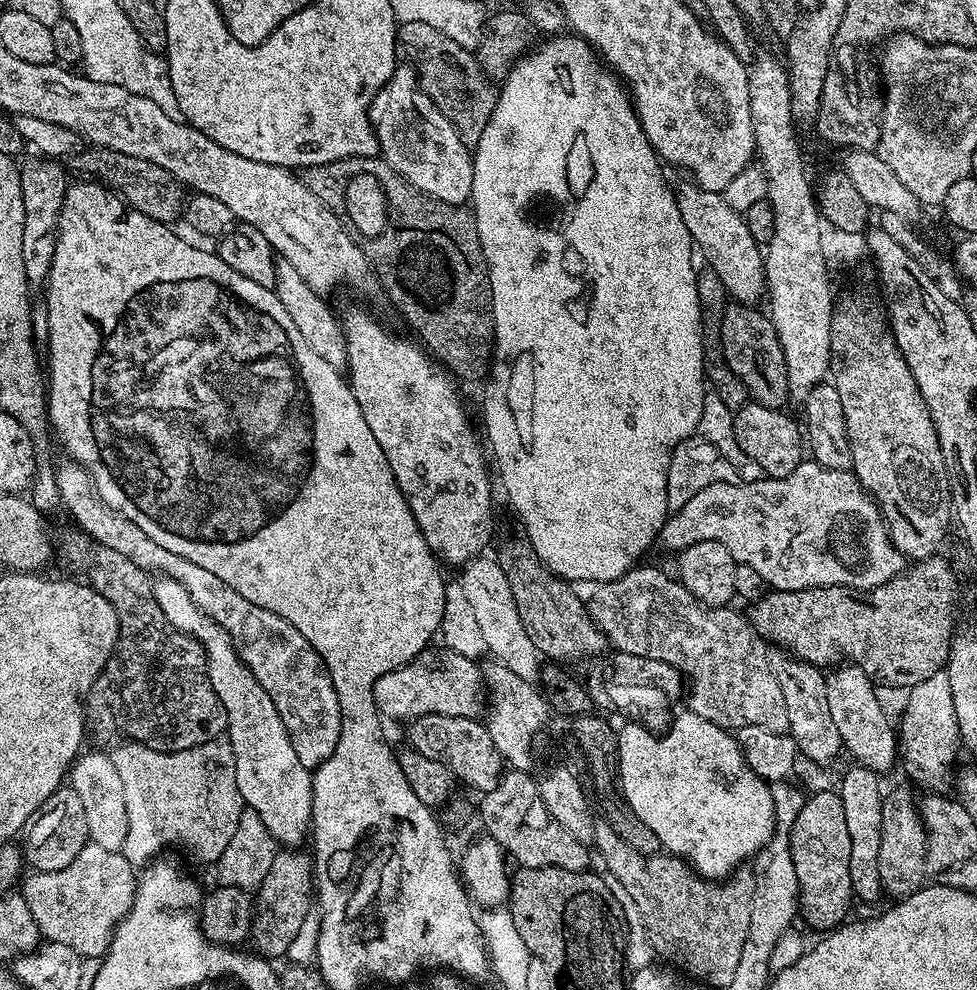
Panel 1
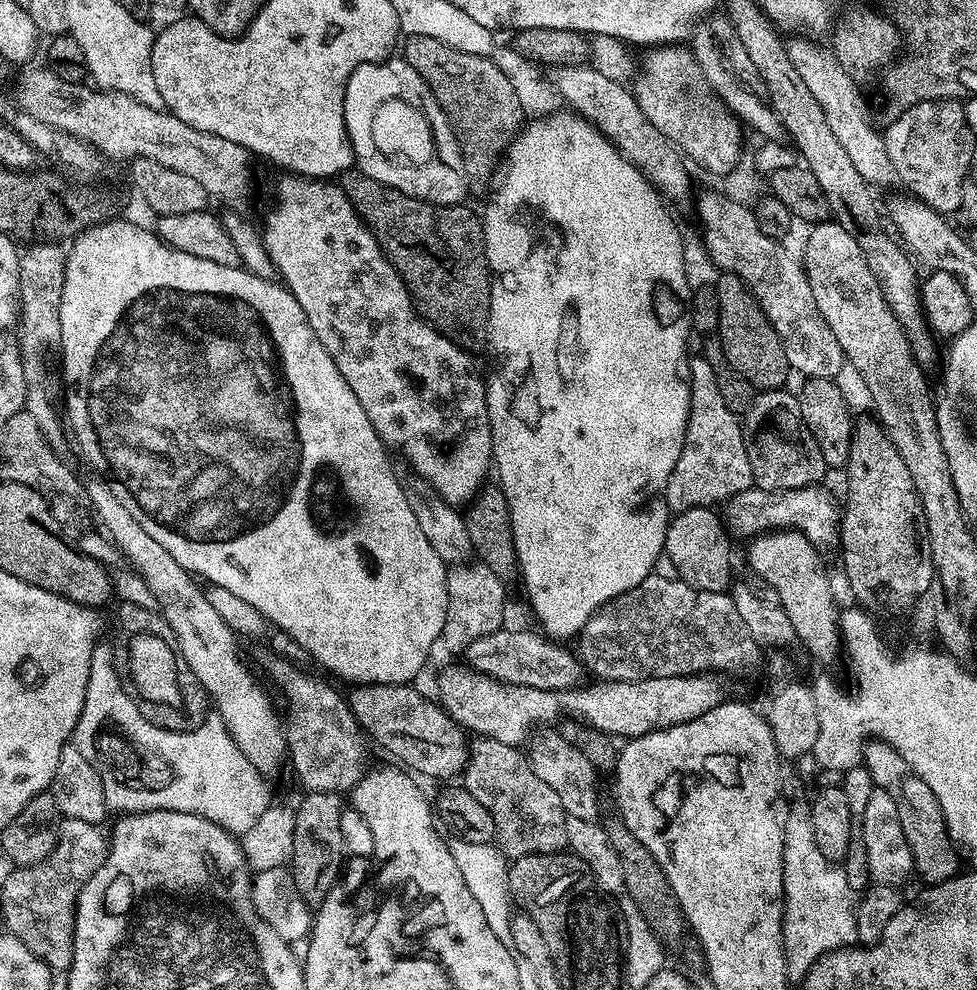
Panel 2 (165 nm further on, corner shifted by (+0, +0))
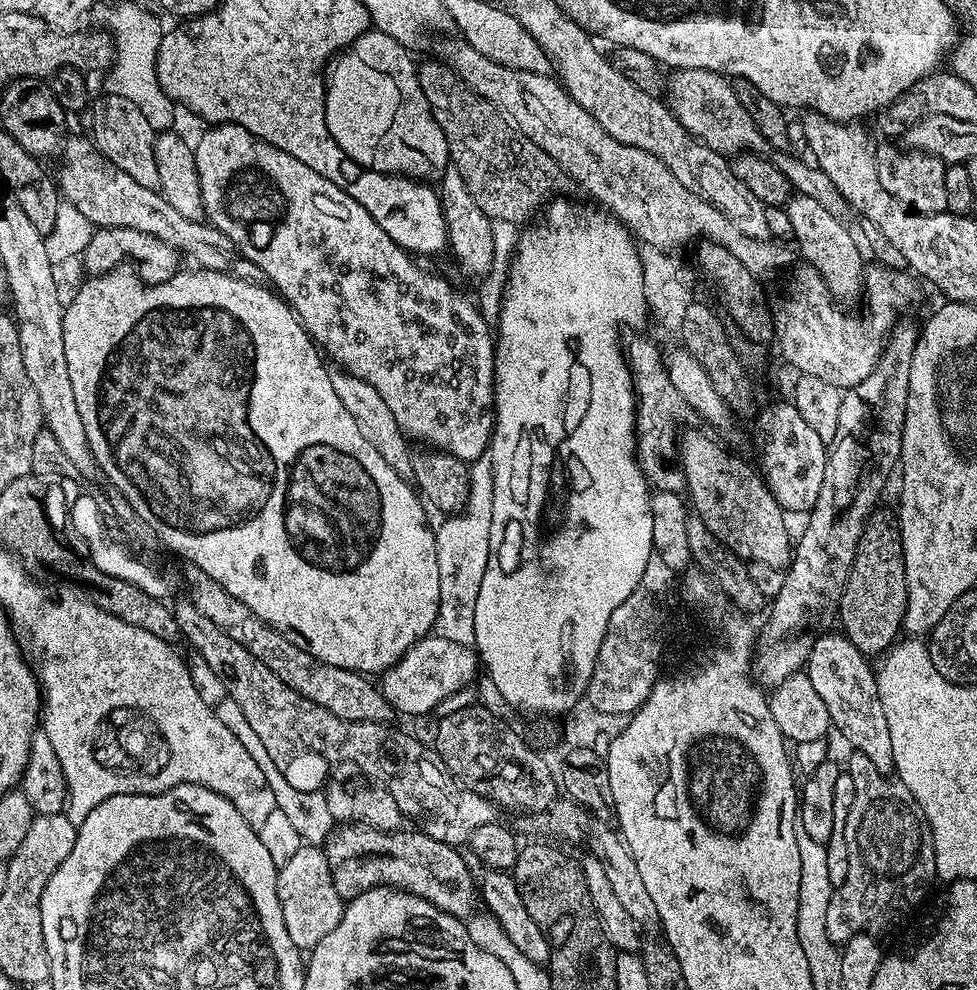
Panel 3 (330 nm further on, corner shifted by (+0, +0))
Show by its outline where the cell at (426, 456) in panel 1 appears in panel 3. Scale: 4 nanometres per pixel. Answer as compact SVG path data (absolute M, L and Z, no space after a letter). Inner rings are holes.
M214 124L207 130L209 132L194 144L198 182L207 223L222 230L222 234L226 234L226 238L234 242L236 251L240 255L245 256L250 262L254 262L254 266L264 271L267 283L296 313L300 323L304 325L309 336L316 341L329 361L332 359L343 371L354 374L356 378L362 378L362 382L370 382L370 386L374 386L374 390L382 394L382 399L386 401L386 406L390 406L390 411L393 412L405 437L413 441L414 439L421 440L419 442L421 445L437 448L439 452L448 452L465 462L481 459L489 451L494 431L492 379L496 354L489 321L484 319L479 307L473 301L471 304L450 281L443 280L432 272L423 272L415 264L417 261L404 249L399 248L390 238L390 234L386 234L386 230L382 230L382 226L378 226L378 222L370 218L370 214L366 214L363 206L358 206L358 202L354 202L350 194L334 186L330 178L322 178L322 174L310 170L306 162L298 162L298 158L286 154L286 150L278 150L278 146L259 140L254 134L250 134L250 130L237 124Z

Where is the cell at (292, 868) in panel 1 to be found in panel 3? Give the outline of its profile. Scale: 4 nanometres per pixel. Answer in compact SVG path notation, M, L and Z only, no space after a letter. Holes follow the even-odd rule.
M348 822L337 827L328 837L324 853L334 878L334 890L343 900L358 898L371 888L402 888L404 891L438 906L446 914L467 921L477 915L482 901L478 880L468 869L459 847L443 844L424 832L380 832L367 824Z

